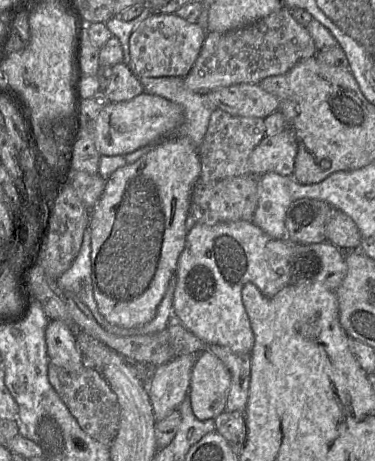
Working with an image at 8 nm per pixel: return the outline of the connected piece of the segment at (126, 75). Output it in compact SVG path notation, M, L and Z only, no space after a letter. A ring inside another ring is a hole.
M121 62L112 67L112 76L104 93L110 102L118 103L144 93L144 88L130 67Z

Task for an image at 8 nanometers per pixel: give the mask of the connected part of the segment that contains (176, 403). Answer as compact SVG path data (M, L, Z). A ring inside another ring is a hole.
M186 354L156 366L147 385L156 422L178 410L186 397L198 354Z

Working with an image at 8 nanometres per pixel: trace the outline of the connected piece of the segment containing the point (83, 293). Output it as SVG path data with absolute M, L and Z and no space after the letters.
M87 227L77 257L71 267L56 280L56 287L76 294L95 318L104 318L94 298L91 273L91 231Z

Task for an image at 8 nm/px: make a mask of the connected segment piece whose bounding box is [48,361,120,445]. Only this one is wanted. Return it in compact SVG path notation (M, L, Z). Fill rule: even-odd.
M50 361L48 379L83 431L100 443L110 445L119 429L120 406L117 395L105 378L87 364L78 371L70 372Z

